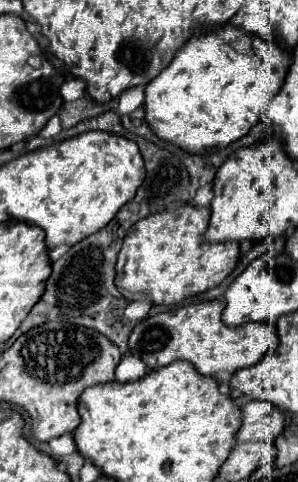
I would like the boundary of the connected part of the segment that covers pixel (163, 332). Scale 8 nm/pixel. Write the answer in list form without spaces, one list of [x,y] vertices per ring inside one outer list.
[[[224,302],[190,304],[176,308],[174,312],[160,312],[148,316],[130,334],[130,354],[144,360],[148,370],[164,368],[176,360],[190,362],[202,376],[212,376],[218,370],[236,372],[258,364],[278,344],[274,324],[242,324],[240,328],[228,328],[222,322]]]

